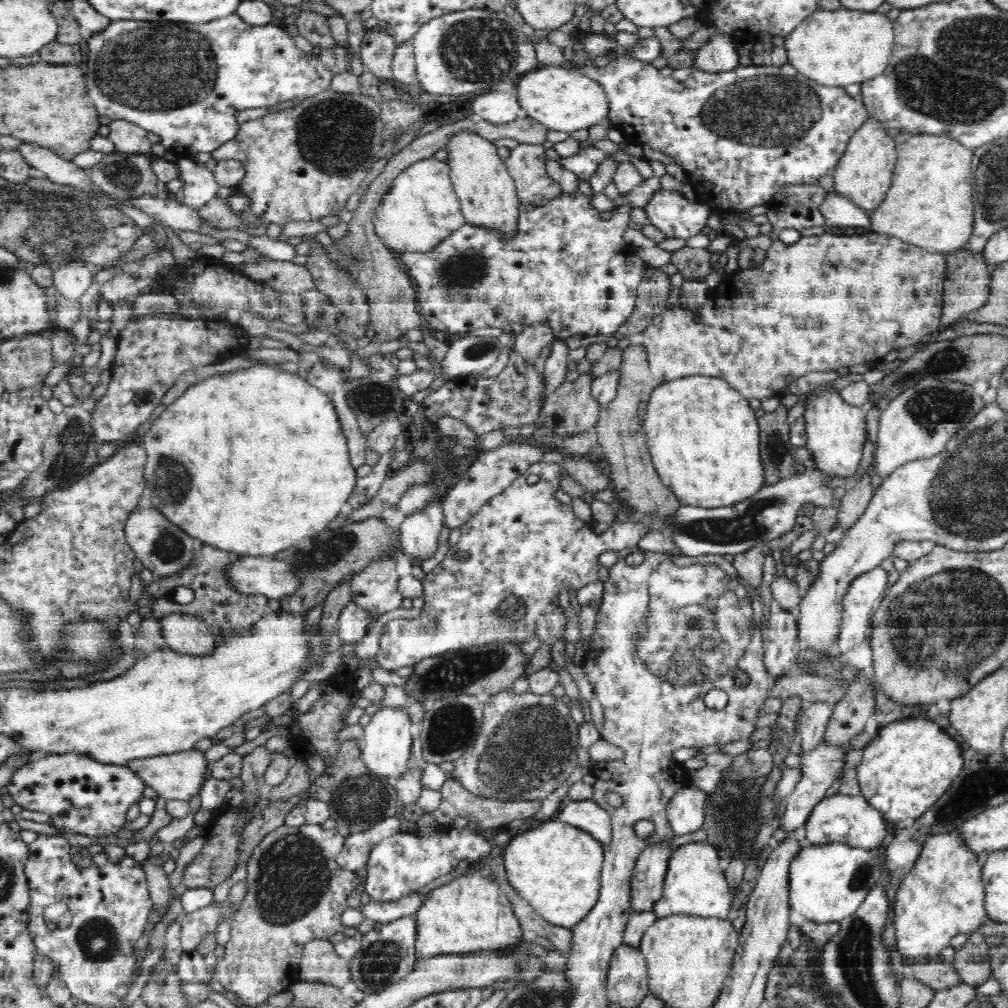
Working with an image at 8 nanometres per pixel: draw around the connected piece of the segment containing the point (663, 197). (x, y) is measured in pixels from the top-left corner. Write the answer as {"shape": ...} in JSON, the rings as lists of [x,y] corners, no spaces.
{"shape":[[[678,191],[658,192],[644,207],[648,224],[662,231],[666,238],[689,239],[701,234],[712,210],[704,204],[694,204],[682,198]]]}

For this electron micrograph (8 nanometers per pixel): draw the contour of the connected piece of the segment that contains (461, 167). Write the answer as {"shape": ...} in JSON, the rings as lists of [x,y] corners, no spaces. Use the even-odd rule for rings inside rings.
{"shape":[[[462,129],[454,133],[443,146],[448,152],[449,177],[461,205],[461,212],[467,224],[500,230],[504,239],[518,236],[520,202],[514,179],[506,168],[493,141],[486,140],[476,133]]]}

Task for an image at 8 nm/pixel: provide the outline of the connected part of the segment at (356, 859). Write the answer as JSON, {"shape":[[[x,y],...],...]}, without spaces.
{"shape":[[[390,816],[365,832],[348,836],[335,861],[346,870],[356,872],[364,868],[370,858],[370,850],[384,838],[399,832],[400,824],[400,817]]]}

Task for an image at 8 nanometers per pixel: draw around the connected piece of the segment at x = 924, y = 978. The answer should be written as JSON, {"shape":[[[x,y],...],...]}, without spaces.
{"shape":[[[926,959],[925,962],[913,965],[912,976],[934,990],[956,987],[962,983],[956,969],[943,960]]]}

